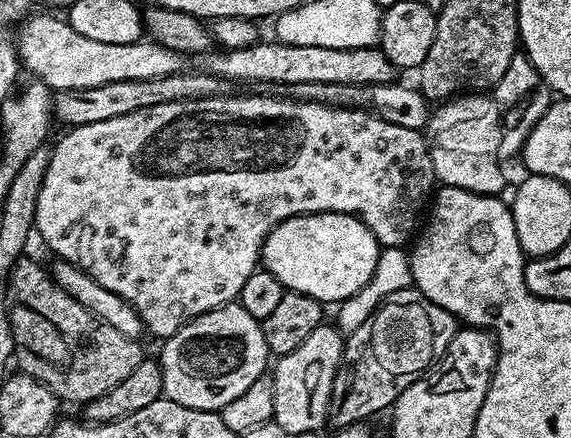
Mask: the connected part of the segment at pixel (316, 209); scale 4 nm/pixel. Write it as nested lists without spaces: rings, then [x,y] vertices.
[[[249,93],[246,97],[233,97],[234,95],[222,95],[220,97],[200,97],[190,101],[175,101],[173,103],[159,103],[159,107],[143,107],[143,111],[131,111],[131,115],[118,115],[116,119],[103,119],[103,123],[87,123],[86,125],[74,125],[63,137],[57,141],[57,146],[49,153],[49,165],[45,168],[45,178],[39,187],[39,199],[35,203],[35,226],[36,236],[45,240],[45,245],[51,252],[57,253],[58,258],[69,262],[74,262],[78,268],[83,270],[96,283],[102,284],[107,290],[114,292],[120,299],[125,300],[134,308],[135,312],[141,316],[144,328],[149,333],[153,332],[158,339],[164,339],[175,335],[179,327],[183,327],[191,319],[203,315],[220,305],[227,305],[236,302],[243,291],[243,283],[255,272],[259,265],[261,248],[267,239],[267,235],[279,223],[287,219],[297,217],[301,213],[351,213],[361,218],[365,226],[377,237],[378,242],[385,247],[401,247],[406,243],[409,236],[412,238],[418,232],[417,220],[421,217],[421,208],[426,208],[427,202],[434,196],[436,173],[432,169],[432,155],[429,153],[429,143],[426,134],[420,129],[408,129],[407,127],[395,127],[395,123],[387,123],[379,115],[375,115],[367,109],[344,109],[342,105],[324,105],[318,101],[295,101],[288,95],[282,97],[260,97],[257,93]]]

